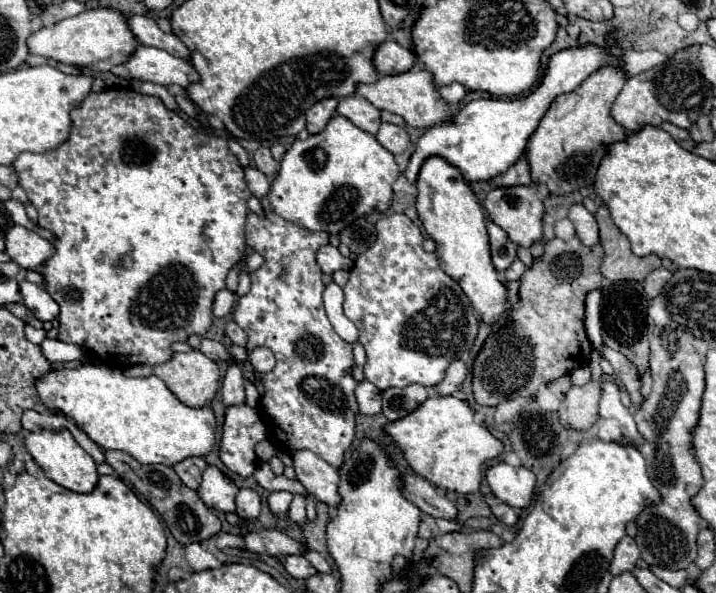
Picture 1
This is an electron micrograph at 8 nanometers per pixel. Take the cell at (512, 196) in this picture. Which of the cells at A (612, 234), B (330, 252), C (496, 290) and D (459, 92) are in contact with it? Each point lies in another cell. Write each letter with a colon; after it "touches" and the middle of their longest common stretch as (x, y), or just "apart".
A: apart
B: apart
C: touches (484, 210)
D: apart

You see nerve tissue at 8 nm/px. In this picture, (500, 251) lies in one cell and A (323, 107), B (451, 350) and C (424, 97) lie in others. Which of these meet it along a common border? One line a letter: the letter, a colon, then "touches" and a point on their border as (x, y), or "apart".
A: apart
B: apart
C: apart

